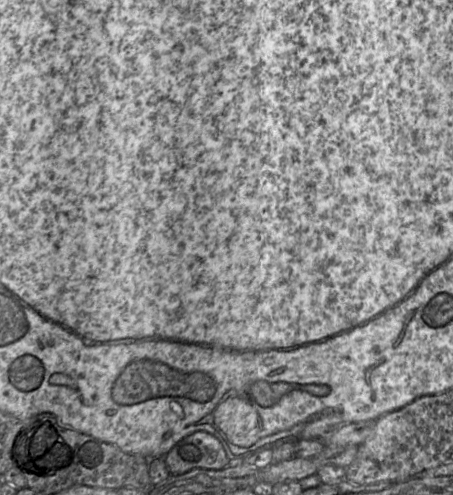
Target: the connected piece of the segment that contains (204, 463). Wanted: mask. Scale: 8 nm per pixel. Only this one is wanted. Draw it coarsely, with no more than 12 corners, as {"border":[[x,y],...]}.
{"border":[[205,431],[184,437],[163,458],[173,475],[231,464]]}

